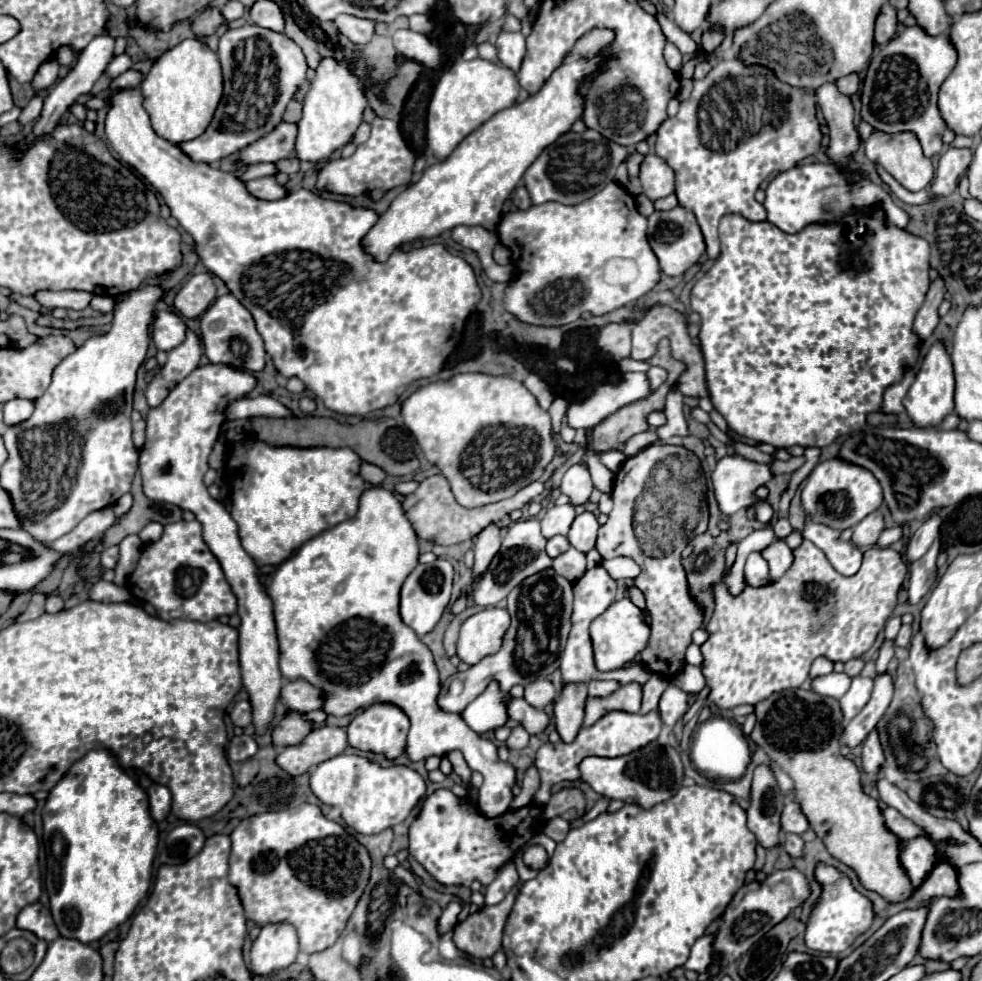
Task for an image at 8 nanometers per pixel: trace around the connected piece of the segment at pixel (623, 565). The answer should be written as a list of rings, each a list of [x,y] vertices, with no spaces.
[[[615,557],[609,561],[601,561],[601,565],[607,569],[607,573],[613,579],[627,579],[627,577],[633,579],[639,575],[639,565],[629,557]]]

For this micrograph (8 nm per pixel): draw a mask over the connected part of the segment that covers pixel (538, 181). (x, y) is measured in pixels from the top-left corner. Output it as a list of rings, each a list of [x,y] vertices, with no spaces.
[[[589,129],[585,133],[565,133],[553,145],[545,147],[535,163],[525,171],[523,181],[529,191],[531,203],[541,205],[547,201],[577,205],[597,195],[607,183],[615,179],[619,163],[627,157],[627,147],[615,145],[601,133]]]

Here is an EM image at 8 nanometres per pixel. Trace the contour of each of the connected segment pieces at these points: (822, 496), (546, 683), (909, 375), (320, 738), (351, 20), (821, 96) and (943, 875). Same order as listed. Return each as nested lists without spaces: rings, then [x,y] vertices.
[[[839,457],[817,463],[809,473],[805,487],[801,491],[801,505],[805,513],[811,517],[811,521],[823,523],[837,531],[857,525],[863,517],[879,509],[881,503],[883,503],[883,489],[879,481],[873,477],[873,473],[869,469],[863,469],[861,465],[843,461]]]
[[[537,679],[525,687],[525,701],[533,707],[543,709],[545,705],[553,703],[553,699],[555,699],[555,687],[549,679]]]
[[[909,369],[909,371],[905,373],[903,381],[899,381],[897,385],[891,385],[891,387],[885,391],[885,397],[883,397],[883,409],[881,409],[883,413],[895,413],[895,415],[899,415],[899,413],[905,411],[901,401],[903,401],[903,397],[905,397],[907,389],[911,387],[913,379],[915,379],[915,373]]]
[[[323,725],[313,729],[299,745],[285,747],[277,757],[277,765],[289,775],[303,775],[319,763],[341,755],[345,747],[347,731],[341,727]]]
[[[337,15],[333,19],[333,25],[341,35],[349,37],[357,45],[369,43],[373,33],[375,33],[375,21],[361,19],[361,17],[355,17],[355,15]]]
[[[835,83],[819,87],[815,91],[815,95],[817,95],[817,103],[823,111],[823,117],[827,121],[829,137],[831,137],[829,147],[825,149],[825,155],[837,165],[837,169],[849,171],[849,173],[859,175],[859,177],[867,177],[861,171],[849,169],[849,161],[861,145],[861,135],[857,133],[855,123],[853,123],[855,111],[853,111],[851,99],[841,95],[837,91]]]
[[[937,861],[929,875],[923,879],[923,883],[917,889],[921,897],[921,905],[929,907],[935,899],[941,897],[959,897],[961,887],[957,881],[957,869],[949,861]]]

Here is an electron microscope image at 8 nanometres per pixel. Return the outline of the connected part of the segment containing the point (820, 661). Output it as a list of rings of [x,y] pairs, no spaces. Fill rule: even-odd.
[[[817,657],[817,659],[813,661],[813,665],[811,665],[809,677],[815,679],[815,677],[819,677],[819,675],[827,675],[827,673],[831,673],[831,671],[833,671],[833,661],[827,659],[827,657]]]

